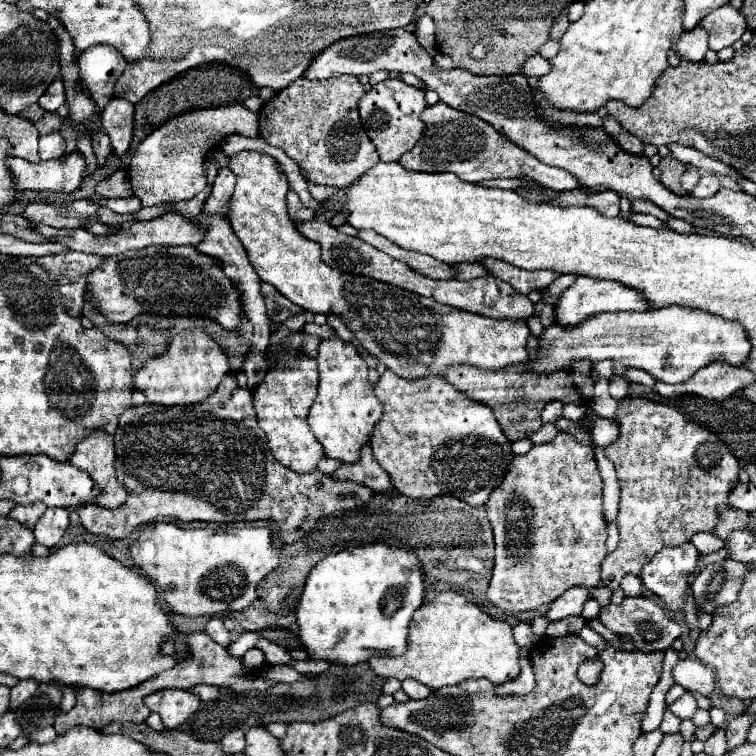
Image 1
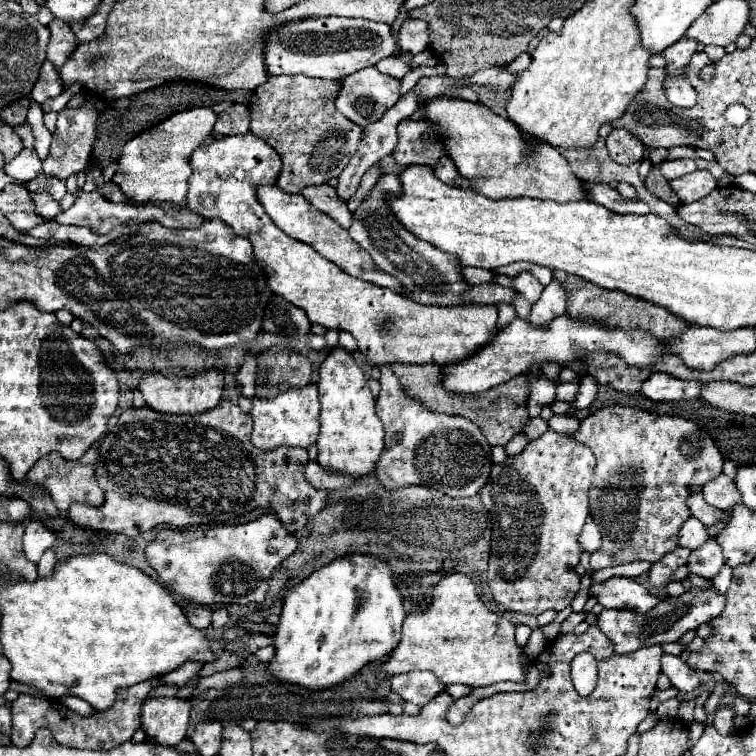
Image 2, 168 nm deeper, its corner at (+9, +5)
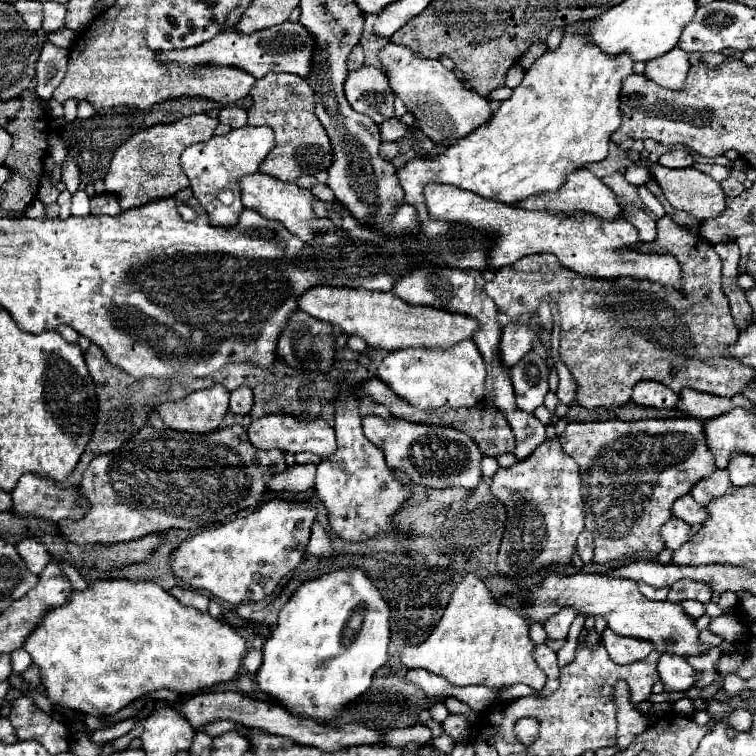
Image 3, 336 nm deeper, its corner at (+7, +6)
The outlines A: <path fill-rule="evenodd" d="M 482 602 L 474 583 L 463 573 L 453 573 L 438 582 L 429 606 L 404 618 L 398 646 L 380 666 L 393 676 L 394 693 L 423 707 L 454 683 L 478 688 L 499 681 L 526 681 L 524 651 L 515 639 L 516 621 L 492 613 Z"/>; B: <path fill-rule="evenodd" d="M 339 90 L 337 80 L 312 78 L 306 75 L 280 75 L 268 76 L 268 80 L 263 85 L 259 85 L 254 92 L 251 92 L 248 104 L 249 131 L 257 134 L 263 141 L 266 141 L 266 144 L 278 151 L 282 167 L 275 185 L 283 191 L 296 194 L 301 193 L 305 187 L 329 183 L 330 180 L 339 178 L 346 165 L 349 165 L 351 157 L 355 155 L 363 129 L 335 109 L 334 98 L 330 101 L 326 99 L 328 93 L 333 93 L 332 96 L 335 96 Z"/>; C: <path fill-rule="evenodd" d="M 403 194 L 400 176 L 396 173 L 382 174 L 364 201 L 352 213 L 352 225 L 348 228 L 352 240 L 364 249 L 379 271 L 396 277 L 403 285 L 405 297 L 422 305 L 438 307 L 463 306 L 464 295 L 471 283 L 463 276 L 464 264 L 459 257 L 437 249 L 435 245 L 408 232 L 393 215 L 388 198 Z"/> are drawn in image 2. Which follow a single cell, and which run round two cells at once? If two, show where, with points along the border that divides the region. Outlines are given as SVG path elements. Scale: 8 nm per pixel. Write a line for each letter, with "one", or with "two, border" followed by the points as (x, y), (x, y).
A: two, border (393, 676), (412, 670), (430, 670), (446, 686)
B: one
C: one

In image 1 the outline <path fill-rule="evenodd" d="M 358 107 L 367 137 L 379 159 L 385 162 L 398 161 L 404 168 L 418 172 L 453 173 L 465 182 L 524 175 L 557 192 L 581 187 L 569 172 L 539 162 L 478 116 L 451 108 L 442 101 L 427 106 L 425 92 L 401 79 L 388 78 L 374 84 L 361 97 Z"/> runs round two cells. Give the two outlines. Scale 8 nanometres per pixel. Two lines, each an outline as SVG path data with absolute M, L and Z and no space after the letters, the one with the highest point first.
M388 78L374 84L358 102L359 114L379 159L385 162L398 161L401 155L409 153L421 138L425 124L421 118L427 102L425 92L417 86L412 86L398 78Z
M440 101L434 106L427 106L421 118L425 124L421 138L409 153L398 158L398 162L408 170L453 173L465 182L474 183L524 175L557 192L581 187L569 172L539 162L533 155L511 142L505 134L495 130L492 124L474 114L466 114Z

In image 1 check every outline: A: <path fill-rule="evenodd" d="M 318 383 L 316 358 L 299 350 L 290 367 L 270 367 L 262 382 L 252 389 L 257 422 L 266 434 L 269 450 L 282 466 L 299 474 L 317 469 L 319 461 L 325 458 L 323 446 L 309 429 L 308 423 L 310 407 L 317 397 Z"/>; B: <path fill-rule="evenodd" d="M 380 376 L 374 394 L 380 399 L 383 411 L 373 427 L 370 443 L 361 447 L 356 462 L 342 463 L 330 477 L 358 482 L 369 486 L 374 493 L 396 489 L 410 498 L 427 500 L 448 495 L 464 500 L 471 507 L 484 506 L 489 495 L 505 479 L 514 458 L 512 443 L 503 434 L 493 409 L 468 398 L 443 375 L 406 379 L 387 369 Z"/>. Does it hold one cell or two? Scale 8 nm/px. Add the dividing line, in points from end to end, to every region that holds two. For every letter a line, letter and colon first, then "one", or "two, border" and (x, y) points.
A: one
B: two, border (370, 444), (372, 456), (387, 472), (394, 488)

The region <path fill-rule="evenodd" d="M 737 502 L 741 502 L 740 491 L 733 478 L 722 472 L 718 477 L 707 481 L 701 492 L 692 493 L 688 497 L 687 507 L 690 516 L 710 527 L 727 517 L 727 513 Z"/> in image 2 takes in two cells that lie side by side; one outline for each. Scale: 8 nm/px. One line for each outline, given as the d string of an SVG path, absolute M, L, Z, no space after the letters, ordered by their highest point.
M723 472L705 483L701 489L701 496L704 501L708 502L708 505L726 513L734 504L741 502L741 494L736 488L733 478L727 477Z
M701 492L692 493L692 495L688 497L687 507L689 509L690 516L702 522L706 527L716 525L719 521L727 517L726 512L708 505L708 502L704 501L701 496Z

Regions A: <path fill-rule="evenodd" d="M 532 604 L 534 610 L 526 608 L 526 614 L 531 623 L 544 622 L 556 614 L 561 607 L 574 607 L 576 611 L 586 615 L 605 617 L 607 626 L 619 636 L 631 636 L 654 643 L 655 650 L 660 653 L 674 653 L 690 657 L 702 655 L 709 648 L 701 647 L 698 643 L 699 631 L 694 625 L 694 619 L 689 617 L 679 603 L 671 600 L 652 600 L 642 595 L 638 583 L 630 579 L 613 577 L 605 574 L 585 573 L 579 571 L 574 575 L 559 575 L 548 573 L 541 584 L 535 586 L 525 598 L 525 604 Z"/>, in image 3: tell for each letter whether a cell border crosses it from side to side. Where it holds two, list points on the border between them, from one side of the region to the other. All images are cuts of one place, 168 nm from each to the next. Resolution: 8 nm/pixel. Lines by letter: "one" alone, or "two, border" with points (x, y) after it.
A: one

